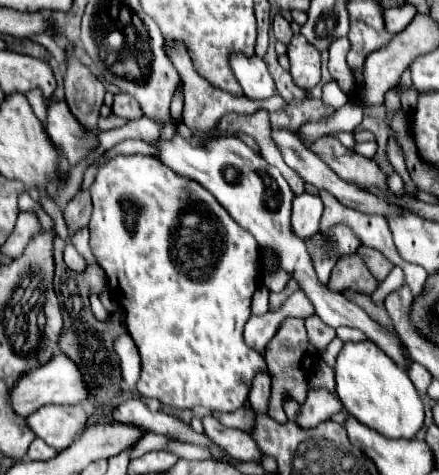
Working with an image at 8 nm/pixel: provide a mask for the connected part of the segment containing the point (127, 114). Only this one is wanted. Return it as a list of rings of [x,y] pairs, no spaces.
[[[117,94],[115,102],[113,102],[113,114],[123,116],[127,120],[139,120],[143,116],[143,110],[139,108],[139,104],[137,104],[137,100],[133,96]]]

